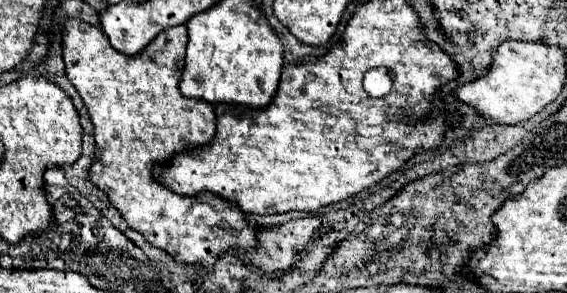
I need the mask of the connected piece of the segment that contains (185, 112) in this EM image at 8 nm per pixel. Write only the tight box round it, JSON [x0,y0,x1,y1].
[64,18,258,270]

